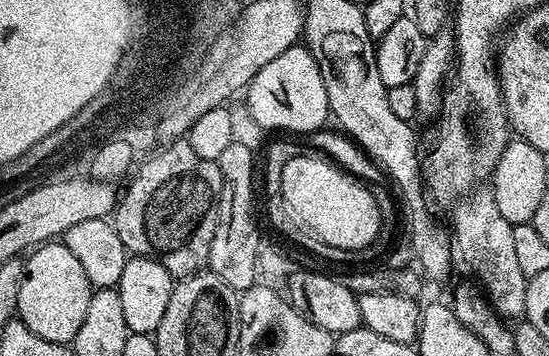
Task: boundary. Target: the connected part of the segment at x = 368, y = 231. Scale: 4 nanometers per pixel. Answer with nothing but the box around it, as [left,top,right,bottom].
[280,153,382,253]

